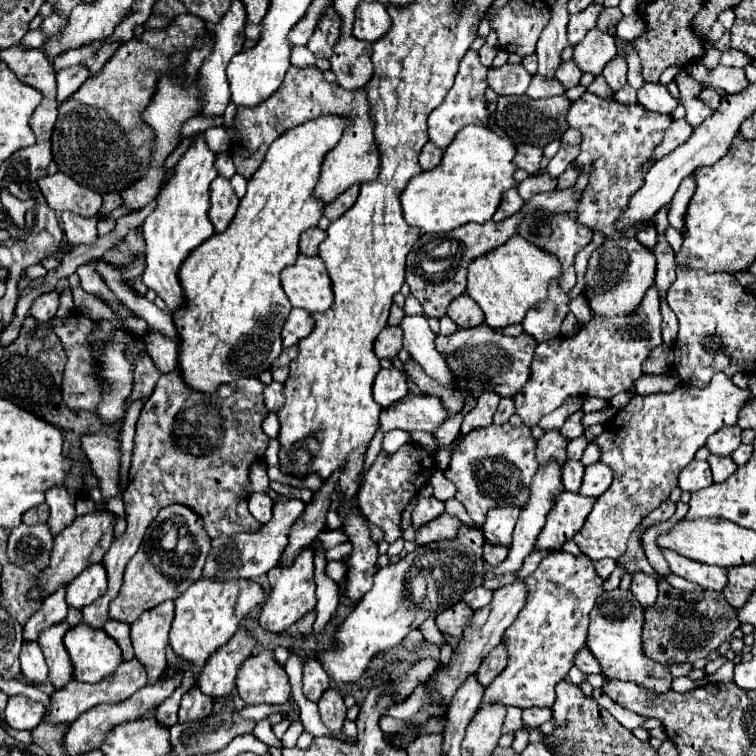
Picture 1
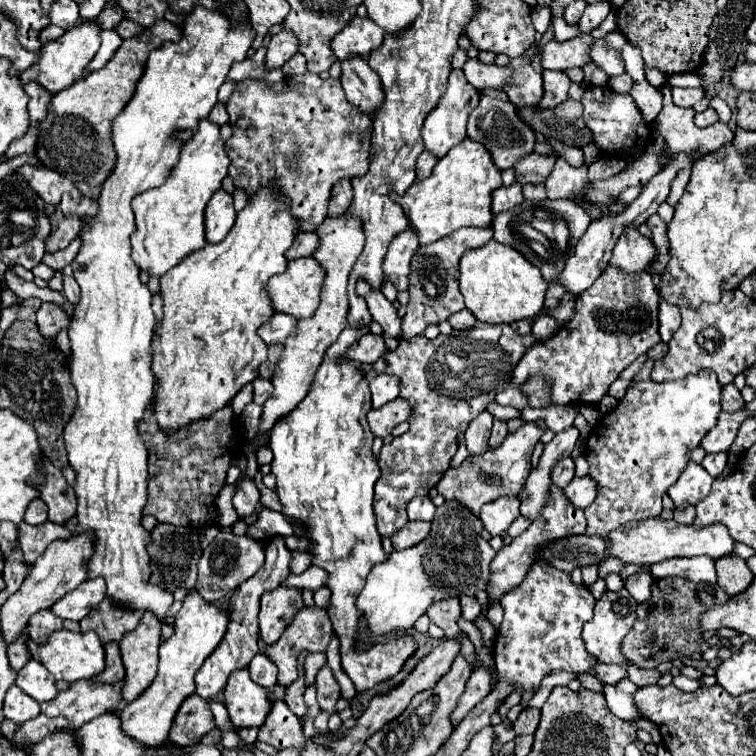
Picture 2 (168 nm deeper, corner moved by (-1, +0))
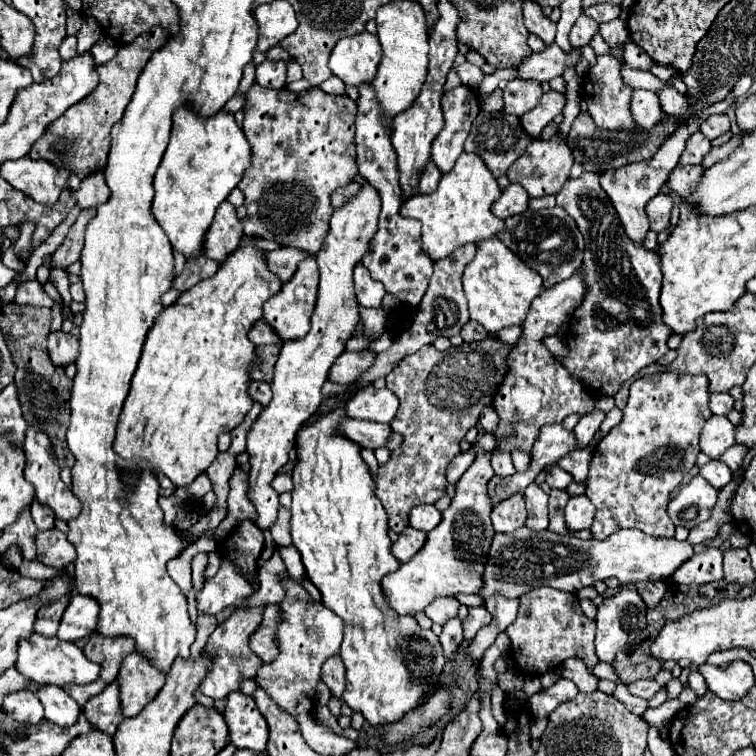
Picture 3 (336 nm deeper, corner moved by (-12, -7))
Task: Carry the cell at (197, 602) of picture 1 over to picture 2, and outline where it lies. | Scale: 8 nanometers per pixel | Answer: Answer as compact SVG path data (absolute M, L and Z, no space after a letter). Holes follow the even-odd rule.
M191 591L187 595L183 607L177 611L175 633L159 647L159 669L155 681L143 695L139 695L131 705L125 705L119 711L121 731L125 735L129 735L131 739L139 741L145 747L159 747L161 743L167 741L169 727L173 725L179 705L189 695L195 693L195 673L201 669L203 661L213 653L213 649L225 635L227 619L229 619L227 611L211 603L205 603L197 595L197 591Z

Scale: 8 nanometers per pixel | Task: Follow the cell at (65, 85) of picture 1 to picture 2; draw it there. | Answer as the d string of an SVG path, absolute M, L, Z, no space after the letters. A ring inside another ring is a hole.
M111 29L111 31L101 31L101 47L99 47L97 55L91 59L91 63L89 63L89 67L87 67L85 73L95 71L95 69L101 69L101 67L115 55L115 51L117 51L117 47L121 45L121 41L123 41L123 39L117 35L115 29Z

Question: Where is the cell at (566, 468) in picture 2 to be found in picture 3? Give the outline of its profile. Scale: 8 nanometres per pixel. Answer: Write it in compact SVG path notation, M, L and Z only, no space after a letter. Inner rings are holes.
M552 466L550 474L546 476L546 482L550 484L550 488L566 490L566 488L568 488L568 484L572 482L572 474L568 474L566 470L562 470L560 466Z

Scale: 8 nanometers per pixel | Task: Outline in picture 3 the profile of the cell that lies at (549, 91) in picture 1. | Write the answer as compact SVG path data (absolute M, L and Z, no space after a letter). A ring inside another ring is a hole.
M516 78L516 80L508 82L508 86L504 90L504 110L508 114L522 116L528 110L536 108L540 98L542 98L542 84L540 82Z

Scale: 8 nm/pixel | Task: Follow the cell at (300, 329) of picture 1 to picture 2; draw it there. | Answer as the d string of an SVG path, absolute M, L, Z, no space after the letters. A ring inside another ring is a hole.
M275 313L267 323L263 323L259 329L257 329L257 335L269 345L269 343L283 343L289 333L295 329L295 323L297 319L293 319L291 315L281 315L281 313Z

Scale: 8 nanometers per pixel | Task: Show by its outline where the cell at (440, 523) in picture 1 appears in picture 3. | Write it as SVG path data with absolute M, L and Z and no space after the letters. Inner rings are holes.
M406 528L400 538L392 544L392 554L400 560L400 562L408 562L416 552L420 552L420 548L424 546L426 540L426 532L420 532L416 528Z

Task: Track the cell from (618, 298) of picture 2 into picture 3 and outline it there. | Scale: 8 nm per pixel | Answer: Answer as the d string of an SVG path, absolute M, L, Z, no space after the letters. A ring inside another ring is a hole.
M584 172L580 178L568 178L562 190L556 194L556 202L576 220L578 230L586 240L584 264L580 270L586 274L588 286L584 302L574 312L568 332L564 336L564 342L570 352L564 358L560 358L560 364L564 364L564 368L586 390L596 392L600 396L614 396L628 378L632 378L644 366L660 360L670 350L666 342L672 332L668 330L668 326L664 326L660 310L660 256L658 252L644 250L642 246L636 246L626 238L620 218L608 194L604 194L600 186L600 176L596 172Z

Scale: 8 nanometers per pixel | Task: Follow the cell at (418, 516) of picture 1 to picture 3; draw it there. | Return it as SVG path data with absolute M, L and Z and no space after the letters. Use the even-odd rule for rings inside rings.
M416 506L410 512L410 526L430 532L438 526L440 518L442 518L442 514L436 510L436 506Z

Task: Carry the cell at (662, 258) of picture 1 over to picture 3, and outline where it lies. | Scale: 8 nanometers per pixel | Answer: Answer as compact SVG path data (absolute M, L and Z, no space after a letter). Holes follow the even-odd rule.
M658 194L656 198L652 198L648 202L646 212L648 212L648 218L650 218L650 224L652 224L654 232L664 232L664 230L670 228L672 206L674 206L674 200L666 194Z

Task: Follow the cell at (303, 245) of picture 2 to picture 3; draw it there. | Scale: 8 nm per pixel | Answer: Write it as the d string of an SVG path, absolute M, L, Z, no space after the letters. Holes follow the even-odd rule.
M284 246L280 250L268 252L266 260L268 260L268 268L286 284L294 276L298 264L310 256L312 254L308 254L306 250L296 250L292 246Z

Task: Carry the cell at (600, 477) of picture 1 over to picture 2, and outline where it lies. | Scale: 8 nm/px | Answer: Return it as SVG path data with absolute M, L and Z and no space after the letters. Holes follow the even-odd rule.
M575 477L563 489L563 493L571 505L575 505L577 509L585 509L593 503L593 499L597 495L597 487L593 487L593 479L589 479L589 477Z

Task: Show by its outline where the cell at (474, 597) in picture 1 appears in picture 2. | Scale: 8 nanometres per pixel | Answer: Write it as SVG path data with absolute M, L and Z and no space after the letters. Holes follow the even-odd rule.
M461 595L459 597L461 601L461 615L467 619L467 621L475 621L477 615L481 613L481 605L475 597L467 597L467 595Z

